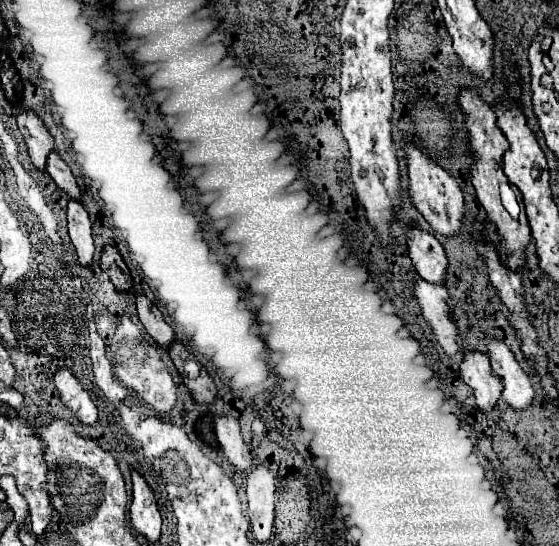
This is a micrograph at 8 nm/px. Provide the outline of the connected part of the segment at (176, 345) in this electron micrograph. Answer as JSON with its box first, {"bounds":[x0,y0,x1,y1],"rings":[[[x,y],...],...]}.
{"bounds":[170,341,190,371],"rings":[[[174,341],[174,343],[172,343],[172,347],[170,347],[170,357],[172,357],[172,361],[174,361],[176,369],[180,371],[180,361],[184,361],[186,357],[190,357],[190,353],[184,349],[184,345],[182,345],[180,341]]]}

